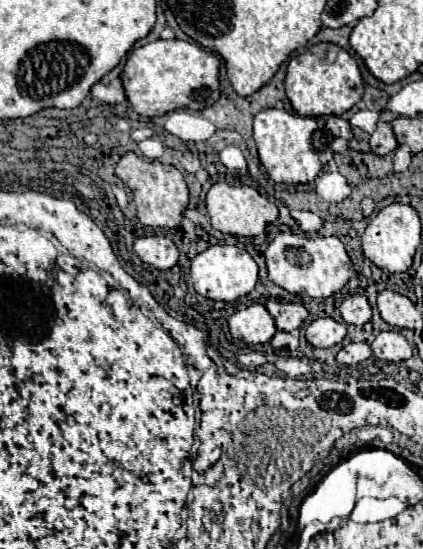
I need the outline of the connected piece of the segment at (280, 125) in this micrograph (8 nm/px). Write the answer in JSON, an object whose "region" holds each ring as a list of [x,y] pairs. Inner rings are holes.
{"region":[[[268,108],[254,116],[254,134],[252,134],[260,164],[266,168],[268,176],[274,182],[282,184],[310,184],[322,170],[326,162],[332,160],[330,144],[334,136],[324,126],[318,126],[316,118],[298,116],[286,112],[284,108]]]}

